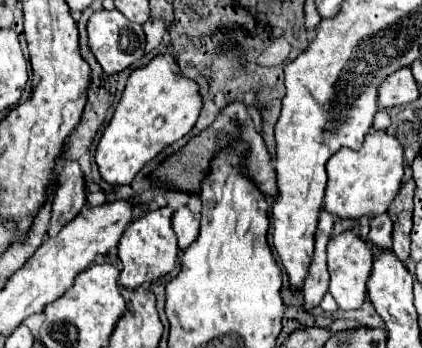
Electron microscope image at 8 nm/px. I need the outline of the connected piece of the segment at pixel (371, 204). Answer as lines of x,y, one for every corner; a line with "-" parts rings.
372,130
360,150
340,148
326,164
328,184
324,206
340,218
362,218
364,214
384,214
398,194
404,178
404,148
396,136
384,130

